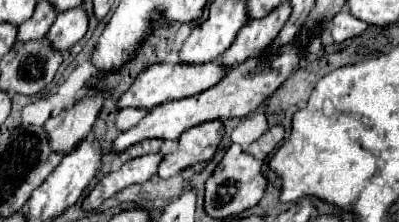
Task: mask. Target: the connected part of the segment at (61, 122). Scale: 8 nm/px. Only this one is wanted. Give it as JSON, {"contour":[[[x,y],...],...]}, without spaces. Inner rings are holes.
{"contour":[[[87,96],[75,106],[59,112],[57,116],[51,116],[45,122],[45,134],[49,134],[49,146],[53,152],[59,152],[67,156],[75,150],[75,146],[87,138],[91,132],[91,126],[99,114],[99,108],[103,104],[105,96]]]}

